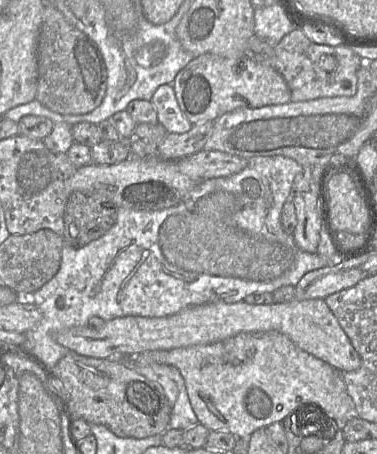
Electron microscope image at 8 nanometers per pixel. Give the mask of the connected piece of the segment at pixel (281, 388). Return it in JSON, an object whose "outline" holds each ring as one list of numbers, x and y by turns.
{"outline":[[265,331,265,332,242,332,233,337,225,339,223,341,210,343,210,344,200,344,200,345,193,345,188,347,176,348,171,350,151,350,146,351,143,353,139,353,135,355,134,361,136,365,150,365,153,363,164,363,168,365,175,366,180,374,182,375,186,390,188,393,188,397,190,400,191,407,195,412,198,422,205,426,210,431,224,431,229,432,235,435,237,438,241,437,249,437,254,431,259,428,265,428,266,426,274,423,282,421,287,415,290,413,297,413,302,410,298,416,297,421,301,421,302,419,306,419,307,417,311,417,311,419,317,419,315,414,311,414,309,416,304,416,304,414,308,413,306,407,300,409,301,406,317,406,323,411,325,411,325,415,333,419,339,429,342,429,342,426,351,418,356,417,356,409,355,404,347,392,346,384,343,380,342,372,336,369,334,366,330,365,329,363,320,360,313,355,307,353,306,351,299,348,288,336,280,333,278,331]]}

